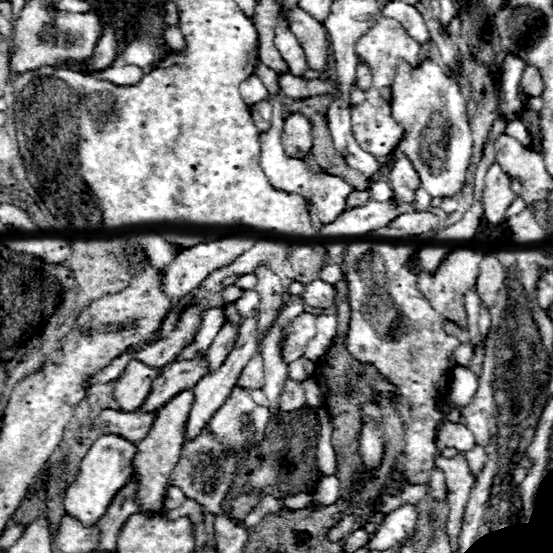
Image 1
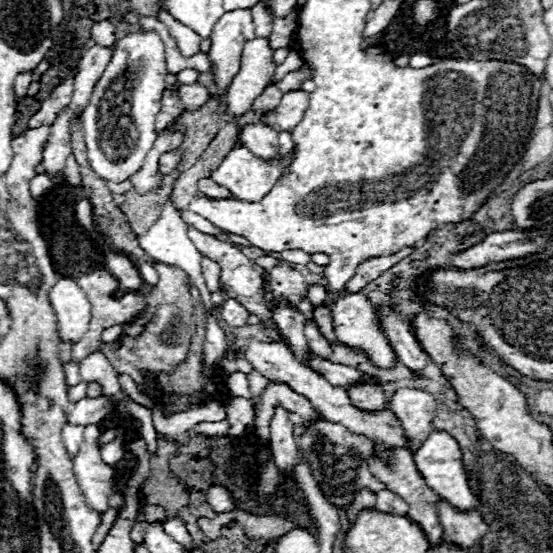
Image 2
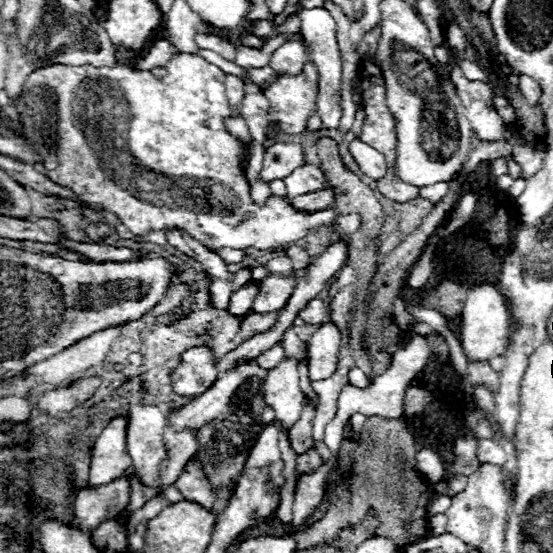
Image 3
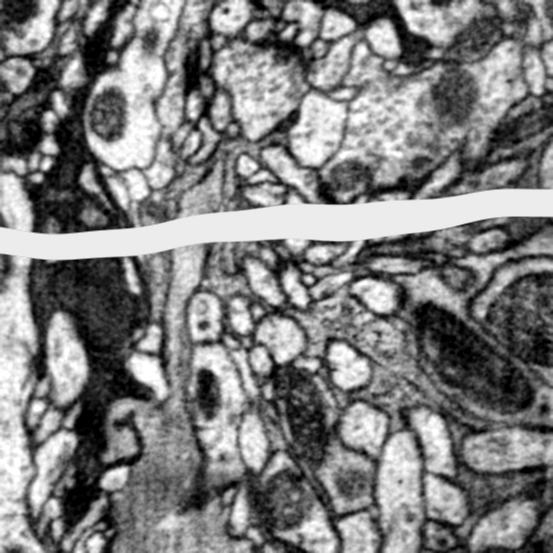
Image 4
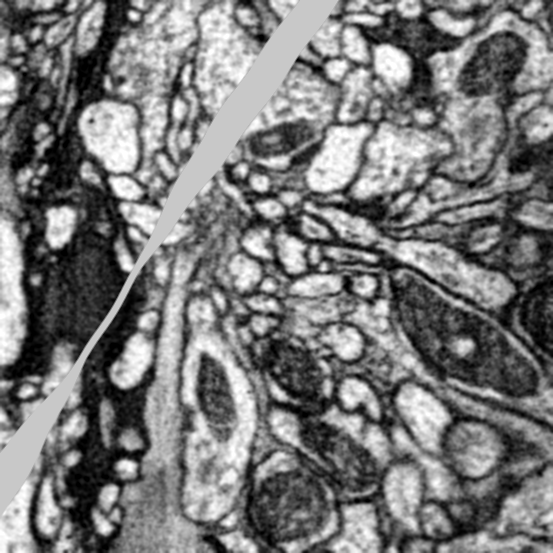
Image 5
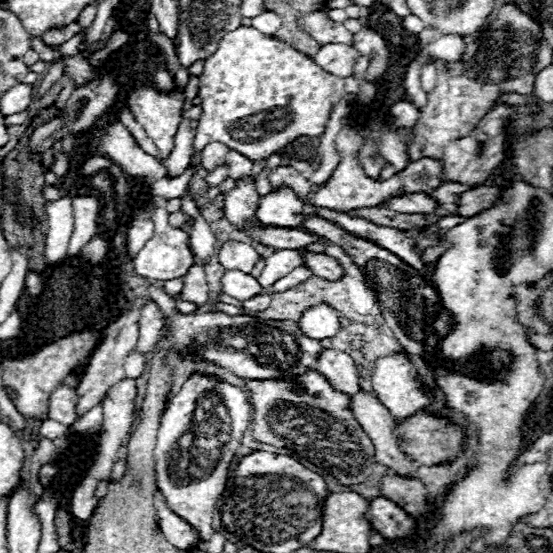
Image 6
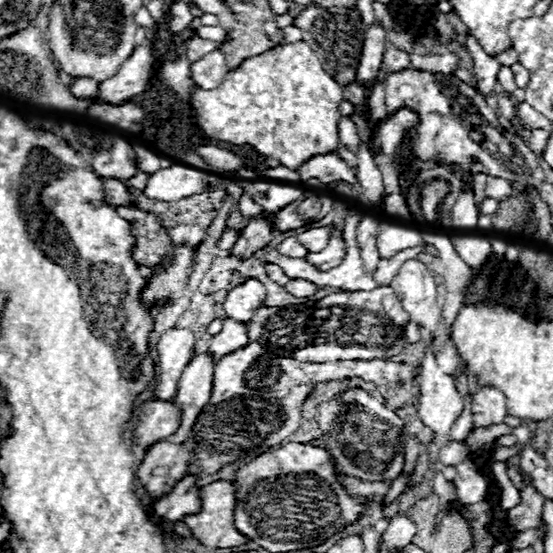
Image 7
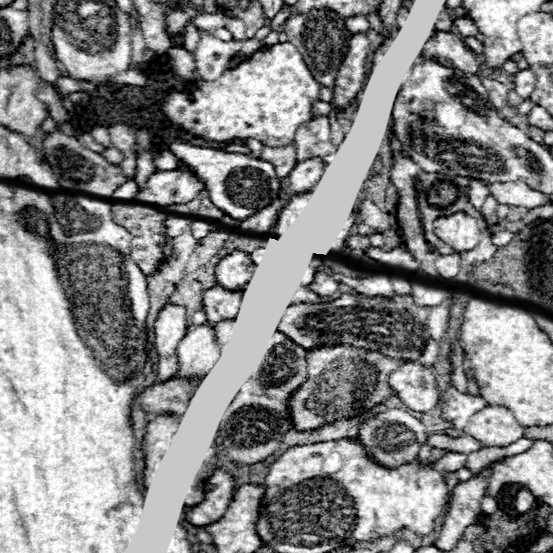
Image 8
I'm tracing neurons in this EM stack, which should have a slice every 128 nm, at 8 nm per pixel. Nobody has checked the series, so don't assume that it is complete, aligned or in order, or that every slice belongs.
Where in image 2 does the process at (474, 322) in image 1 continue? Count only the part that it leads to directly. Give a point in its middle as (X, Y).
(72, 369)

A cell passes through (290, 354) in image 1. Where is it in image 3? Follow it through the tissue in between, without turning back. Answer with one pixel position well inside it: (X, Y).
(209, 406)

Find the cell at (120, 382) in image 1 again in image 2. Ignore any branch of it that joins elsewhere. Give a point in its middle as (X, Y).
(415, 408)

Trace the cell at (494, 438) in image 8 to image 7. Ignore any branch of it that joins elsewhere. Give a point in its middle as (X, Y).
(488, 407)

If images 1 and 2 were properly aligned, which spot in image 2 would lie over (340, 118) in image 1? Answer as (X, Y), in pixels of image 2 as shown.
(212, 103)

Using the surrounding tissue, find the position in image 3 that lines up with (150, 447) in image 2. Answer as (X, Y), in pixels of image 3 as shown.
(402, 447)

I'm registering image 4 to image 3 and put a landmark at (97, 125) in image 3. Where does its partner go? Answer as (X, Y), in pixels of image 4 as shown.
(454, 106)

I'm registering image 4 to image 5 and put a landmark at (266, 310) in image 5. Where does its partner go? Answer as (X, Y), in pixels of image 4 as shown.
(260, 321)

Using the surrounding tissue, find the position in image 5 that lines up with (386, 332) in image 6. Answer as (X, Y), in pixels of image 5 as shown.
(397, 340)

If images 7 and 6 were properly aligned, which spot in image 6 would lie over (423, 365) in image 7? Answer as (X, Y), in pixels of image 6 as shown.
(133, 376)

